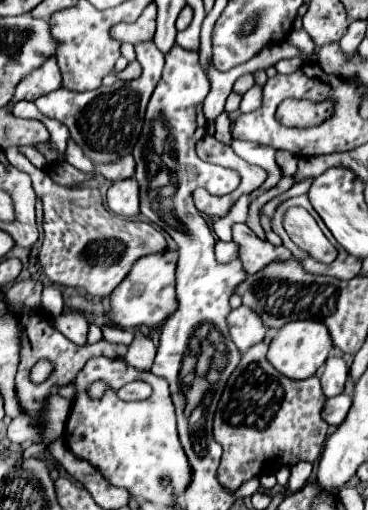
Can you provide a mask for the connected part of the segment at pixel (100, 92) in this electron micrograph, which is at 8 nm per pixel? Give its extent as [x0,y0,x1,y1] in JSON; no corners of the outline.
[35,41,165,163]

